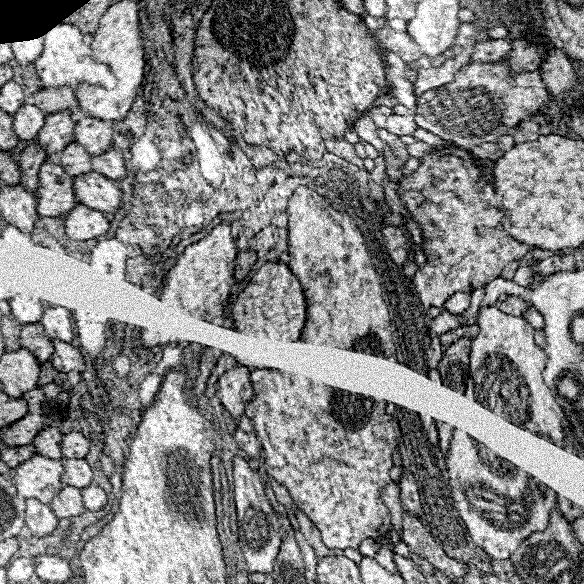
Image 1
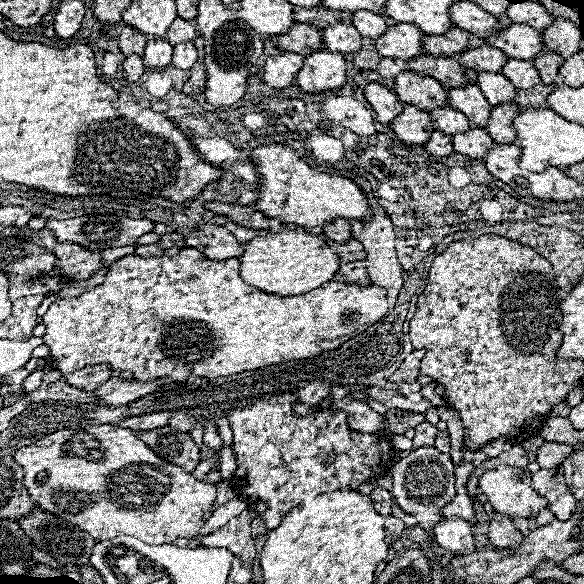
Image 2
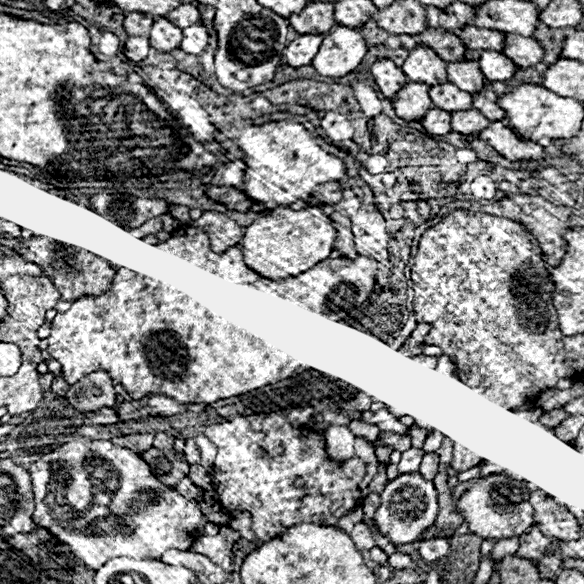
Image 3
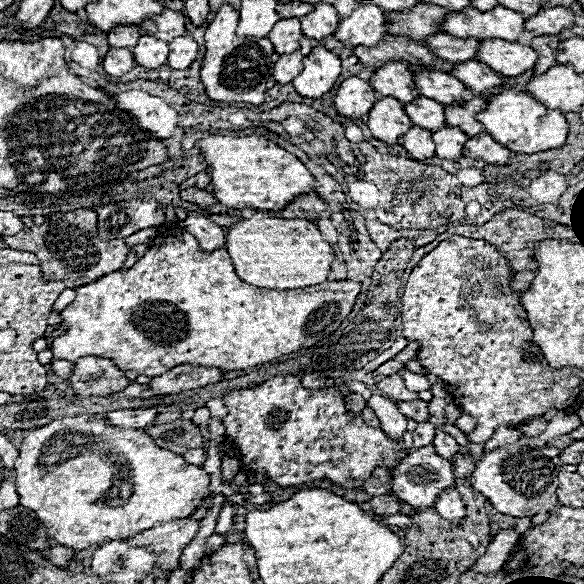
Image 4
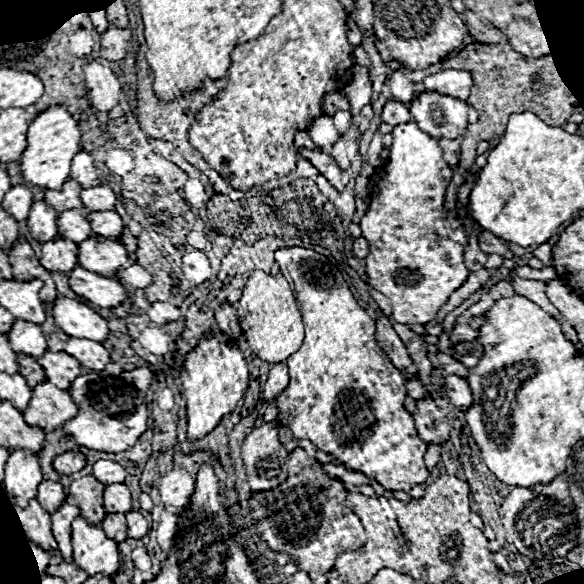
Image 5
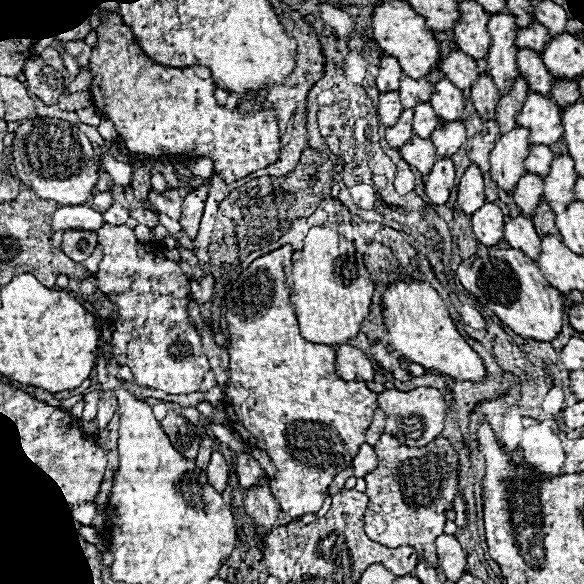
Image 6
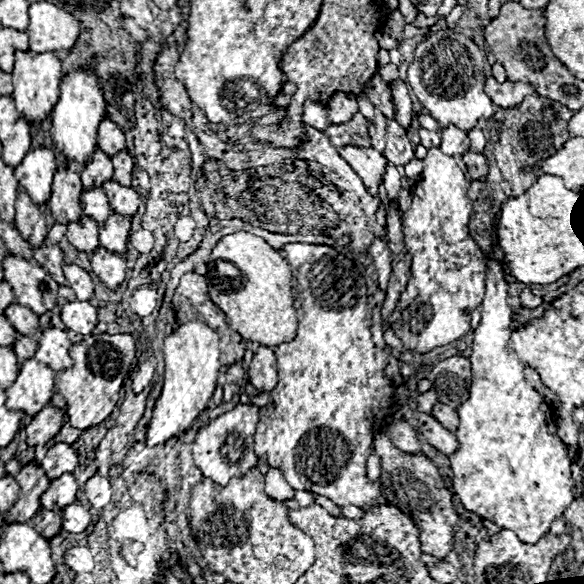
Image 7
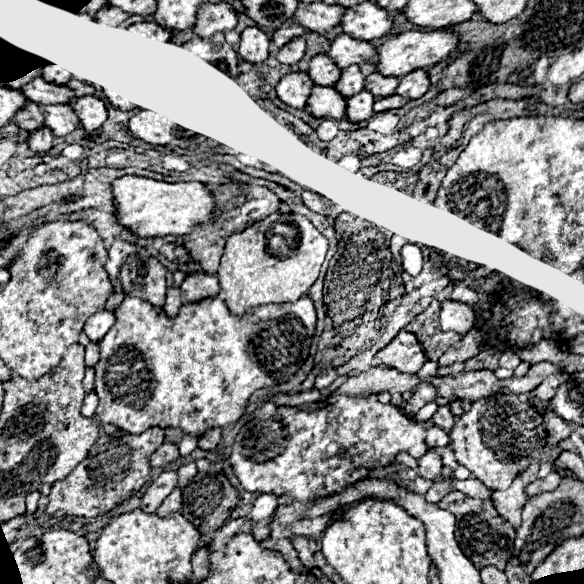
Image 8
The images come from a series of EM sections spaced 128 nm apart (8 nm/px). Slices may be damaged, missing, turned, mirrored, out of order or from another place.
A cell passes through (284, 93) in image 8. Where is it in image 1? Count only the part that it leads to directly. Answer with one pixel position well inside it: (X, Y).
(85, 222)

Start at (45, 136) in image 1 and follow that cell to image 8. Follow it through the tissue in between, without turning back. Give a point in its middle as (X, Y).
(344, 52)

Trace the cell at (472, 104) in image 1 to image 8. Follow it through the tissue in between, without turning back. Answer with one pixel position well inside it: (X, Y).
(431, 467)

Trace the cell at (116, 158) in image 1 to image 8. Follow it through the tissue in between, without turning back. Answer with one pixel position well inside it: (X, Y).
(360, 109)

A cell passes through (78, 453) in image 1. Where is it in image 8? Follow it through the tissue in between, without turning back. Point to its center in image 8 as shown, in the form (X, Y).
(93, 113)

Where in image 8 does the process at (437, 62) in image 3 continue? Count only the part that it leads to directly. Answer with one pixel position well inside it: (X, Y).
(322, 71)

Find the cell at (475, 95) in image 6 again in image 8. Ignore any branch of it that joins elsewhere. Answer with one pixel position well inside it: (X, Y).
(318, 18)

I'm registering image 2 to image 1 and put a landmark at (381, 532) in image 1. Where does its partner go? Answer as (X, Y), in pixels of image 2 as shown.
(51, 363)

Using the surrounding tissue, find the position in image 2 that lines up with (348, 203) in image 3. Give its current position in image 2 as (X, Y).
(354, 232)

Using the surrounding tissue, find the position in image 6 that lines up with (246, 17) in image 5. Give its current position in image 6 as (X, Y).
(168, 46)

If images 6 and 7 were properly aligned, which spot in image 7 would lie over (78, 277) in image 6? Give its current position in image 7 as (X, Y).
(490, 192)

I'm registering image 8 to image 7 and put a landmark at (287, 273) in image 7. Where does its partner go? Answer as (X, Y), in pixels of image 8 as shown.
(290, 298)

